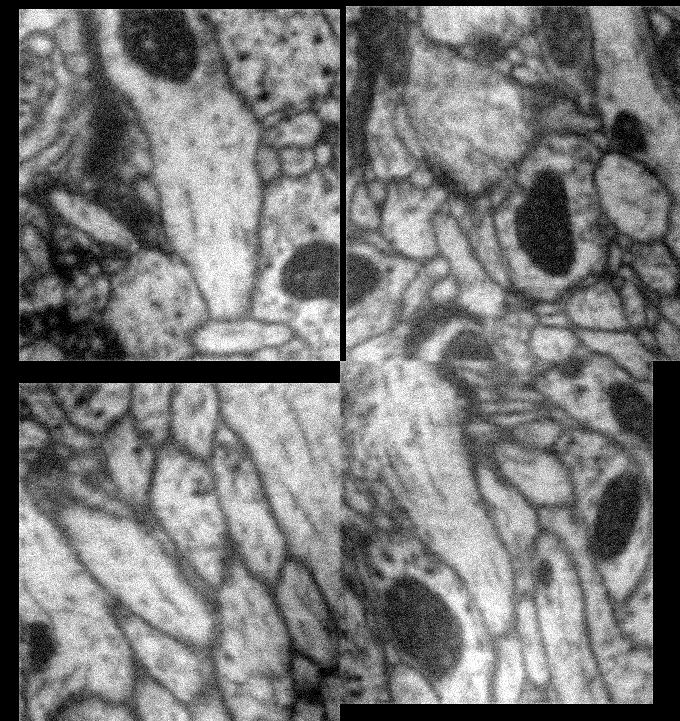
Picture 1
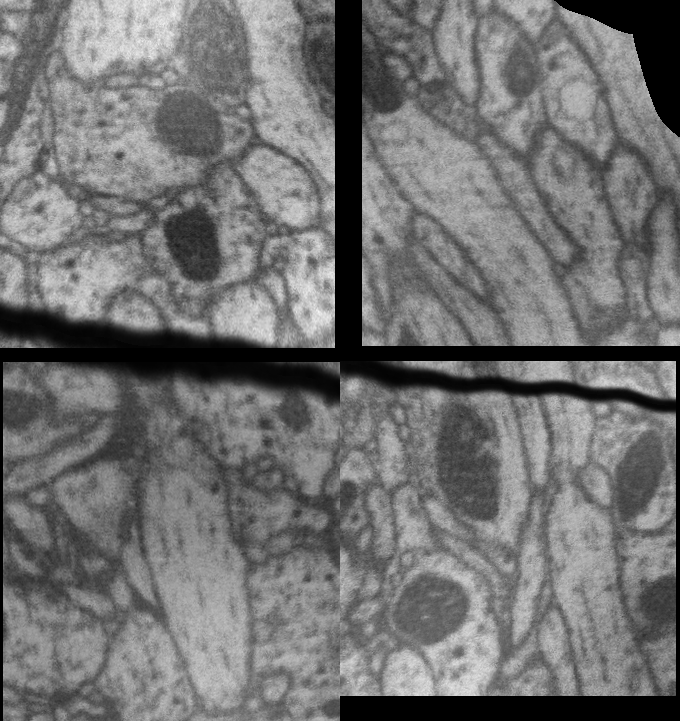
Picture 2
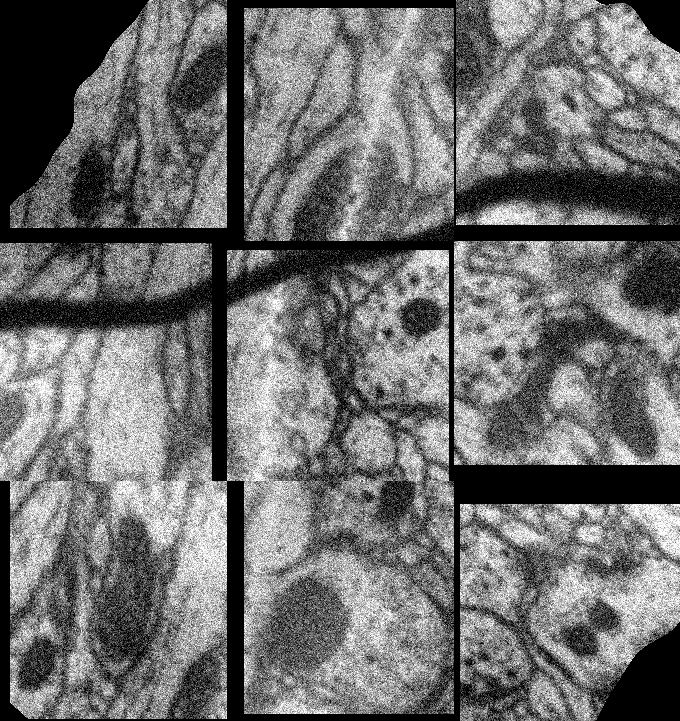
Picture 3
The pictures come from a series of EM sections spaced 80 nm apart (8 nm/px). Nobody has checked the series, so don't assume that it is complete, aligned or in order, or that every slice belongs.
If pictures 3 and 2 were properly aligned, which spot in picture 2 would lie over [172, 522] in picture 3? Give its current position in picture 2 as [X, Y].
[370, 134]

